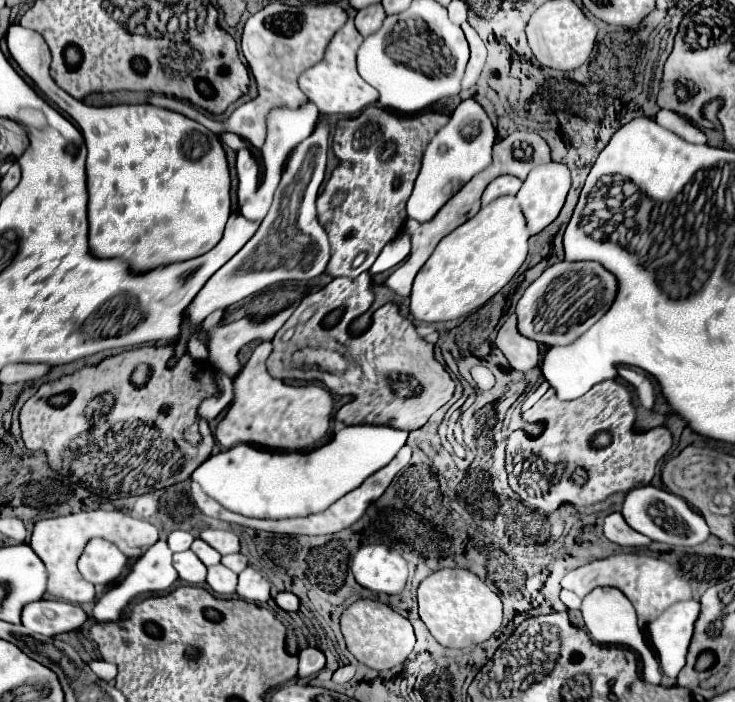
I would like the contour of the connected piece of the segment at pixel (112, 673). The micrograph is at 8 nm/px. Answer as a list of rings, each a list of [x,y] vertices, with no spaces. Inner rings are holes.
[[[92,660],[90,668],[104,682],[110,682],[110,680],[116,678],[116,664],[110,664],[110,662],[104,662],[104,660]]]

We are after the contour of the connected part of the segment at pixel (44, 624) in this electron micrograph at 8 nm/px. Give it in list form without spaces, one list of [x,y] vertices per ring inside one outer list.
[[[38,600],[24,606],[21,613],[21,621],[28,630],[44,634],[44,636],[56,636],[62,632],[78,630],[88,620],[88,614],[70,602],[62,600]]]

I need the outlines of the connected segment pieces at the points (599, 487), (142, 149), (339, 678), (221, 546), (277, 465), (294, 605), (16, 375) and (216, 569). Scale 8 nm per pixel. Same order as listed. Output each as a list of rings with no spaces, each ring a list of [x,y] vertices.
[[[616,380],[596,384],[590,392],[574,402],[562,402],[550,388],[530,410],[522,412],[522,420],[538,422],[544,426],[542,434],[532,438],[522,430],[514,432],[512,444],[534,452],[544,462],[562,464],[562,478],[544,494],[536,496],[536,502],[528,502],[528,492],[522,492],[522,500],[544,512],[554,512],[562,504],[590,506],[606,500],[614,492],[630,492],[636,486],[650,484],[656,474],[658,460],[670,450],[672,434],[664,426],[656,426],[646,432],[634,428],[636,410],[630,402],[630,392]]]
[[[12,24],[8,28],[8,34],[6,34],[6,40],[8,40],[8,50],[12,54],[12,58],[16,60],[16,64],[24,70],[26,76],[30,76],[36,86],[60,108],[64,110],[66,114],[72,116],[72,120],[80,126],[82,134],[84,134],[84,140],[86,140],[86,148],[88,148],[88,160],[86,160],[86,176],[87,176],[87,189],[88,189],[88,222],[89,222],[89,248],[90,252],[96,256],[96,258],[122,258],[128,262],[130,270],[136,272],[136,274],[144,274],[144,272],[150,272],[154,268],[160,268],[160,266],[166,266],[166,264],[174,264],[174,262],[184,262],[184,260],[190,260],[190,258],[196,258],[196,256],[202,256],[206,254],[208,250],[212,250],[220,238],[222,238],[222,232],[224,232],[224,226],[226,226],[226,220],[230,216],[230,174],[228,174],[228,162],[226,162],[226,154],[224,154],[224,148],[220,144],[220,138],[216,134],[212,134],[208,128],[204,128],[202,124],[178,114],[178,112],[172,112],[172,110],[164,110],[164,108],[158,108],[158,106],[152,106],[152,104],[140,104],[140,106],[102,106],[102,108],[96,108],[96,106],[88,106],[76,98],[72,98],[70,94],[66,94],[62,88],[56,86],[56,82],[50,78],[48,74],[48,68],[50,68],[50,48],[48,44],[42,40],[42,36],[34,30],[26,30],[22,28],[20,24]]]
[[[340,666],[336,672],[334,672],[334,676],[332,676],[332,680],[336,682],[336,684],[346,684],[350,678],[354,676],[354,666]]]
[[[208,528],[208,530],[204,530],[204,532],[200,534],[200,538],[202,538],[204,542],[208,542],[214,550],[218,550],[222,556],[240,552],[240,538],[238,538],[234,532]]]
[[[346,426],[334,440],[310,452],[272,452],[238,444],[202,462],[192,480],[226,510],[248,518],[296,518],[326,510],[346,492],[358,488],[370,474],[384,468],[406,444],[408,432],[388,426]]]
[[[280,592],[280,594],[276,596],[276,604],[278,604],[282,610],[286,610],[286,612],[296,612],[296,610],[300,608],[300,600],[298,600],[298,596],[292,594],[292,592]]]
[[[8,364],[2,368],[2,384],[38,380],[48,374],[50,366],[46,364]]]
[[[216,564],[208,568],[208,578],[206,578],[208,586],[218,592],[218,594],[234,594],[236,592],[236,584],[238,584],[238,576],[234,572],[230,572],[226,566]]]

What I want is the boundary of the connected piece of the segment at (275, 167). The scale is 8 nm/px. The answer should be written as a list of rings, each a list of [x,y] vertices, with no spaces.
[[[310,100],[306,104],[302,104],[300,108],[292,110],[292,108],[272,108],[270,116],[266,120],[268,126],[268,134],[266,134],[266,142],[262,146],[262,162],[264,162],[264,184],[268,188],[268,194],[274,194],[274,186],[280,182],[280,174],[284,170],[284,164],[288,160],[288,154],[304,140],[310,136],[310,132],[314,130],[318,122],[318,108],[316,104],[312,104]]]

